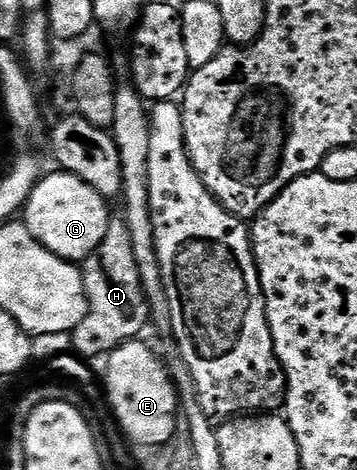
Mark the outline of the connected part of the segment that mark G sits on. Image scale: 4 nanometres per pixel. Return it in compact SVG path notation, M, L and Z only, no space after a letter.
M55 170L41 175L22 209L22 222L33 238L63 260L83 262L96 250L108 229L109 201L74 174Z

